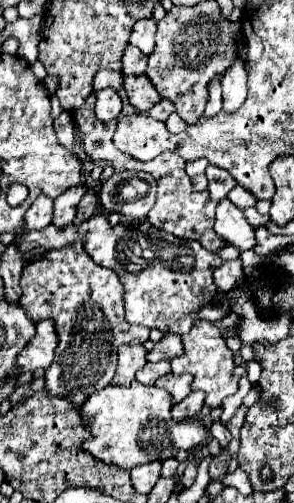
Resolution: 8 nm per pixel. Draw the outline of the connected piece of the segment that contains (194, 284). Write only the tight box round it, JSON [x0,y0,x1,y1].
[16,215,222,333]

